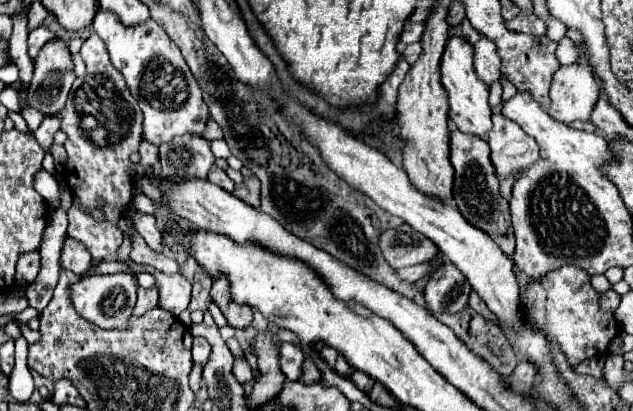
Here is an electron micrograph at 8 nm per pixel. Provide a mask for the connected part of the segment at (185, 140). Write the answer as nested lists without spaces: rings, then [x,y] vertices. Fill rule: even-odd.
[[[181,135],[159,147],[161,175],[169,181],[181,181],[187,177],[207,179],[215,157],[211,153],[211,143],[201,135]]]

